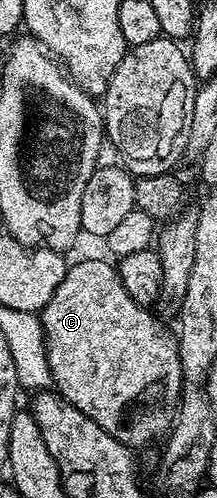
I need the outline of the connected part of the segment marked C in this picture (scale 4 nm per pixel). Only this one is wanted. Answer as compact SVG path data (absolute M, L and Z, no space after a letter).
M79 260L68 267L61 286L53 290L53 298L43 307L43 337L47 339L47 361L54 391L77 406L81 414L93 418L101 430L113 434L113 438L128 448L138 450L158 436L166 437L175 422L183 389L179 342L172 329L170 332L161 321L151 317L150 307L129 298L118 267L107 260Z

